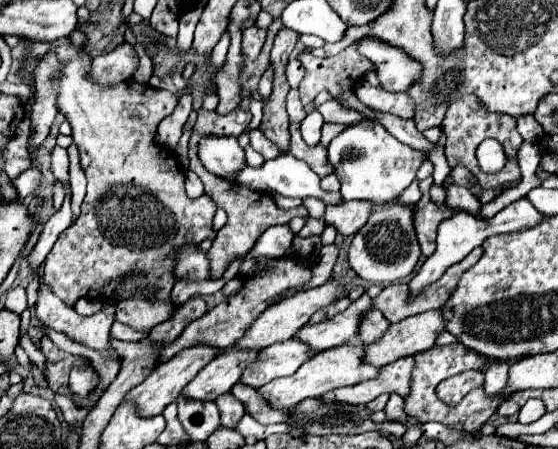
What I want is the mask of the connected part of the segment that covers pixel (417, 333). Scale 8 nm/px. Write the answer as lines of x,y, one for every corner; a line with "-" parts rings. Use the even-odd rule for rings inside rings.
442,309
406,317
404,321
394,323
380,341
368,345
366,361
376,367
384,367
400,357
426,351
436,343
436,337
442,331
446,331

